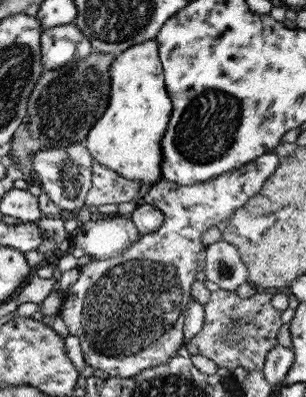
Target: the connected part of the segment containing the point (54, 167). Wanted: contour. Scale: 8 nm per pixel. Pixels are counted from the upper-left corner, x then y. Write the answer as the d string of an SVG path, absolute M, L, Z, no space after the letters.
M84 141L71 143L67 147L42 147L32 154L32 170L38 173L44 193L64 212L72 216L85 205L85 199L92 185L92 165L95 160L89 155Z

